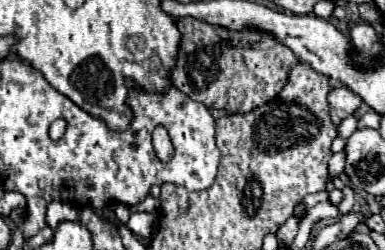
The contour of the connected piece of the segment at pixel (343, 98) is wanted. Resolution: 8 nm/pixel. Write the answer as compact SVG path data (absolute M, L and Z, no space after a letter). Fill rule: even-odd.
M340 86L340 88L332 88L328 92L328 104L330 104L330 116L332 116L332 122L338 126L346 116L354 114L360 106L362 98L352 92L350 88L346 86Z

